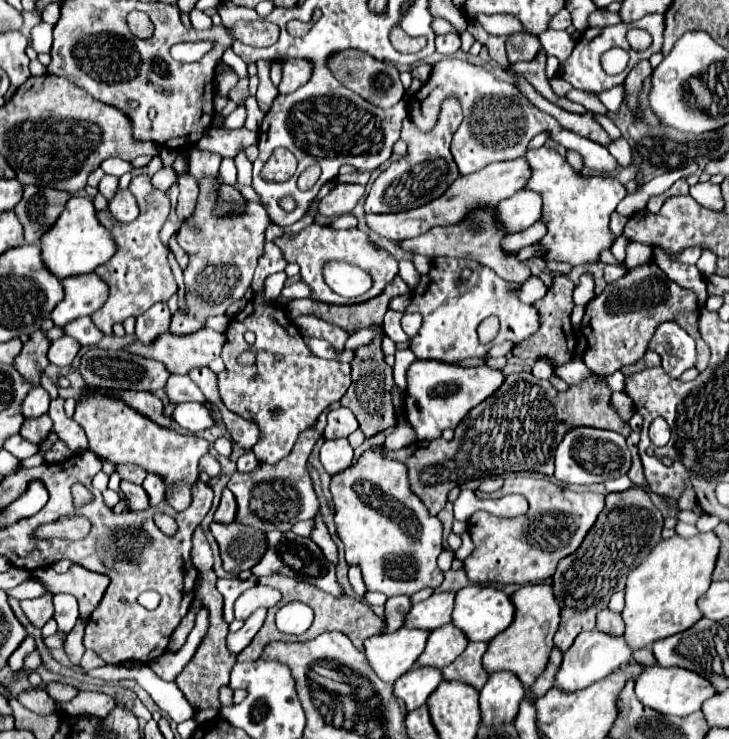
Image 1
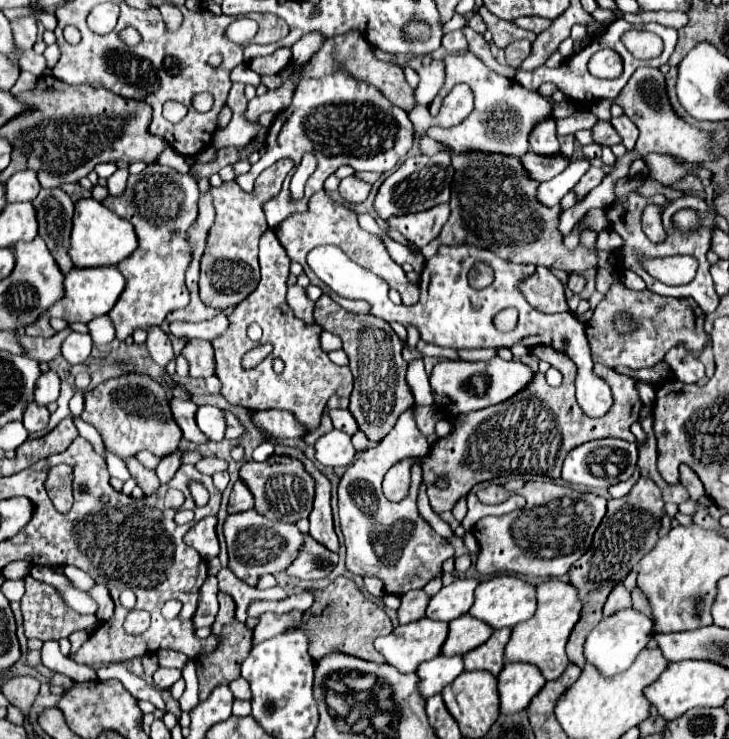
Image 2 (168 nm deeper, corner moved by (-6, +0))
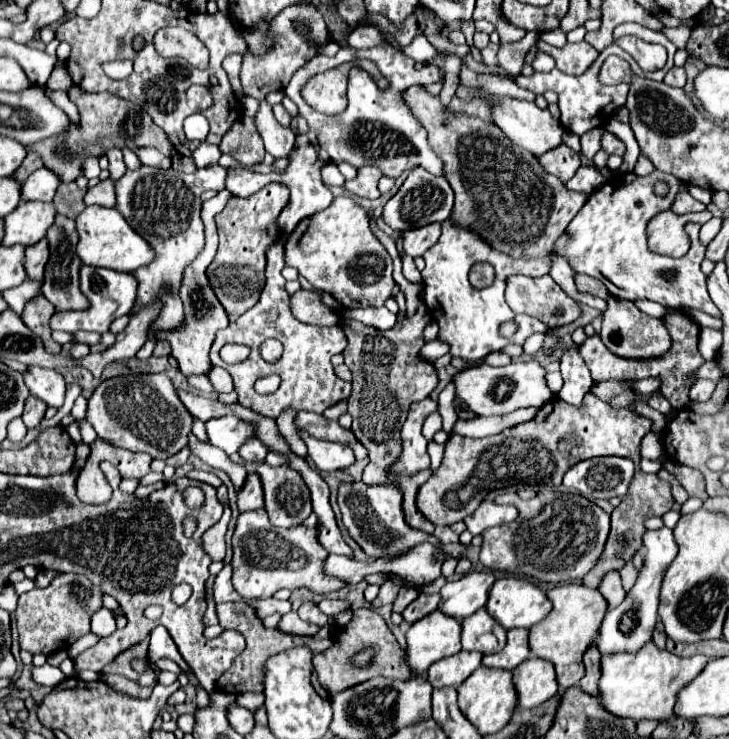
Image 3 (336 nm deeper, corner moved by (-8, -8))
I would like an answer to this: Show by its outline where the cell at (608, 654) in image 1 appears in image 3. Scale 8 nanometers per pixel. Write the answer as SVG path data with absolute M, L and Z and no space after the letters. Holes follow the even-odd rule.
M662 526L658 530L648 530L646 536L642 536L644 544L644 564L638 572L638 580L632 586L632 590L626 594L624 602L610 610L602 622L600 636L598 636L598 650L602 654L616 654L616 652L638 652L650 638L652 630L658 620L658 598L660 598L660 584L664 578L666 568L678 554L678 544L674 540L674 534L670 528Z

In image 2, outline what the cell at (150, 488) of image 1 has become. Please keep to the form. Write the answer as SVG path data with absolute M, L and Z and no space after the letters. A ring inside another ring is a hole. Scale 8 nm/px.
M172 454L172 456L166 456L166 458L160 460L160 464L156 468L156 474L158 474L158 478L160 478L162 484L168 484L174 478L174 474L176 474L178 468L180 468L180 456Z

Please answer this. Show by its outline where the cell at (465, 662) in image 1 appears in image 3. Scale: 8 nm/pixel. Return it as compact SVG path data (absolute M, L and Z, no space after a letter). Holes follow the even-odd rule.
M514 628L508 630L508 642L500 652L486 654L482 658L482 664L488 668L502 668L502 670L514 670L520 662L530 658L530 644L528 644L528 630Z

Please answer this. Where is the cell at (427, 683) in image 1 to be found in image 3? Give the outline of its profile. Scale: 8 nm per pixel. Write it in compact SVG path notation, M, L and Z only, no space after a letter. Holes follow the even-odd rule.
M460 650L454 656L446 656L438 662L434 662L428 670L428 682L434 688L444 686L460 686L480 664L482 664L482 652L466 652Z

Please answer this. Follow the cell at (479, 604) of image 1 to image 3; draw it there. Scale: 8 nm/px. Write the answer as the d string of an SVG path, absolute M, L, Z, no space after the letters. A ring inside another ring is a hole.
M509 575L494 582L486 604L492 618L506 630L532 628L552 610L546 592L523 576Z

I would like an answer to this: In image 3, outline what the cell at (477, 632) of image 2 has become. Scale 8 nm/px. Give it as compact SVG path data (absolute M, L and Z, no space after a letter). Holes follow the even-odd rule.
M480 608L472 616L462 620L462 648L482 650L484 654L498 652L506 644L506 630L490 618L486 608Z

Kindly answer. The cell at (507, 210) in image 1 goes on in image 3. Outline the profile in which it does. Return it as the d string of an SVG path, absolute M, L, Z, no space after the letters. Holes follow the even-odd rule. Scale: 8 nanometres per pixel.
M580 166L580 168L576 170L576 174L574 174L574 178L566 182L566 186L568 186L570 190L578 190L578 192L588 192L588 194L592 194L592 192L598 190L604 182L606 182L606 180L604 180L604 176L600 174L598 168L594 168L594 166Z

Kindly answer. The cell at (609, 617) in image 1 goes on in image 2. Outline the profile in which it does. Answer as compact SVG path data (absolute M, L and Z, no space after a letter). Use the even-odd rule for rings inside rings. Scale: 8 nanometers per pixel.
M618 584L618 586L610 592L610 596L608 596L606 604L604 604L604 616L614 614L616 610L622 610L622 608L626 608L626 606L630 606L630 604L632 604L630 592L628 592L622 584Z

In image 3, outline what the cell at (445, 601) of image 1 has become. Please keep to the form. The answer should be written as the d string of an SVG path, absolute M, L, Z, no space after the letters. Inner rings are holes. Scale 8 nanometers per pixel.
M472 570L462 578L452 580L442 588L442 600L438 610L462 620L486 606L488 592L494 582L496 576L490 570Z

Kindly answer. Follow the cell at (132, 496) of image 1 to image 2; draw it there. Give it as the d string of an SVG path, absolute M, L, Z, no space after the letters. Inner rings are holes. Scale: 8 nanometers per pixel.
M128 458L126 460L126 466L132 474L132 478L136 480L136 484L144 490L144 496L148 494L154 494L158 488L160 488L160 482L158 482L158 476L154 470L146 470L140 462L136 462L134 458Z

